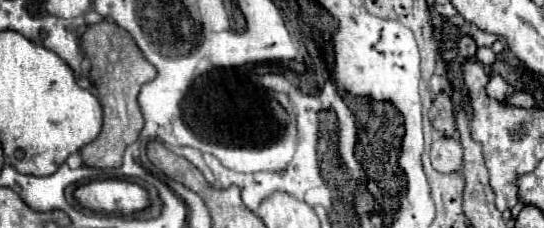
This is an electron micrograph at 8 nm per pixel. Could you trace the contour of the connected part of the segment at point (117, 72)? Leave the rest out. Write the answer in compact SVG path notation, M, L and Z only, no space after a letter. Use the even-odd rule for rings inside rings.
M108 20L86 28L86 32L82 34L82 48L86 48L86 56L90 58L89 77L104 106L104 128L92 144L80 150L80 156L84 164L92 168L120 168L124 163L126 148L138 141L145 124L137 101L140 88L146 82L154 80L156 70L142 58L128 32ZM124 62L128 62L128 66Z

